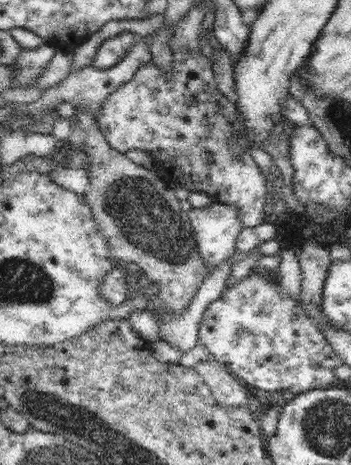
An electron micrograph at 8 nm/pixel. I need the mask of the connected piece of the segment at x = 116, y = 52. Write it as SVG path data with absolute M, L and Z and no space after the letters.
M122 33L122 35L114 35L114 37L108 37L102 41L102 45L96 49L96 55L92 59L92 67L94 69L110 69L114 67L126 53L130 47L134 47L136 43L136 35L134 33Z

